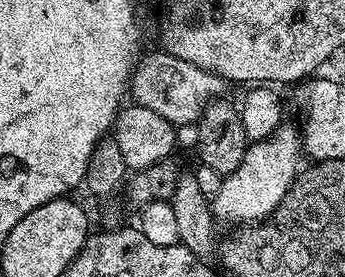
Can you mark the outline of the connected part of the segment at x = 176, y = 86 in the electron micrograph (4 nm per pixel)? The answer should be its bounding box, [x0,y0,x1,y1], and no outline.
[129,51,225,125]

